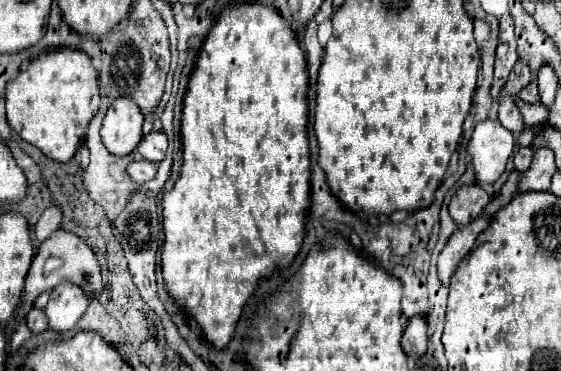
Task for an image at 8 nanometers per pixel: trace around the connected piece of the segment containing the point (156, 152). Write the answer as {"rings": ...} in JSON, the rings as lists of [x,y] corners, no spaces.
{"rings":[[[151,131],[139,145],[137,151],[151,163],[163,161],[167,153],[167,135],[163,131]]]}

